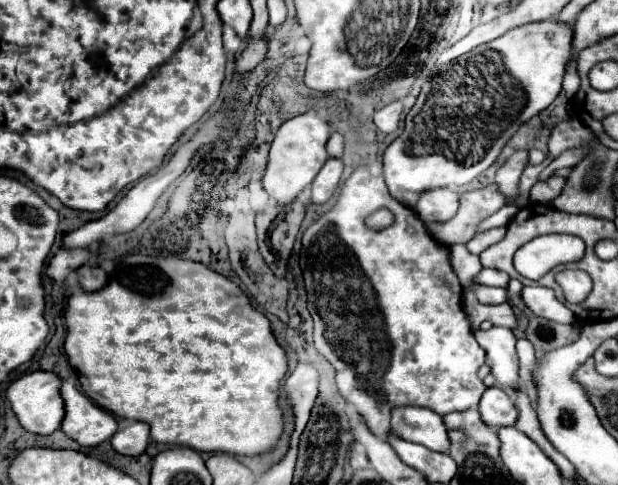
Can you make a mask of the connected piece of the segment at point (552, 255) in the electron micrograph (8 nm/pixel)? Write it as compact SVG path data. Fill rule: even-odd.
M541 235L515 253L515 269L527 279L541 279L553 267L581 259L585 245L573 235Z

